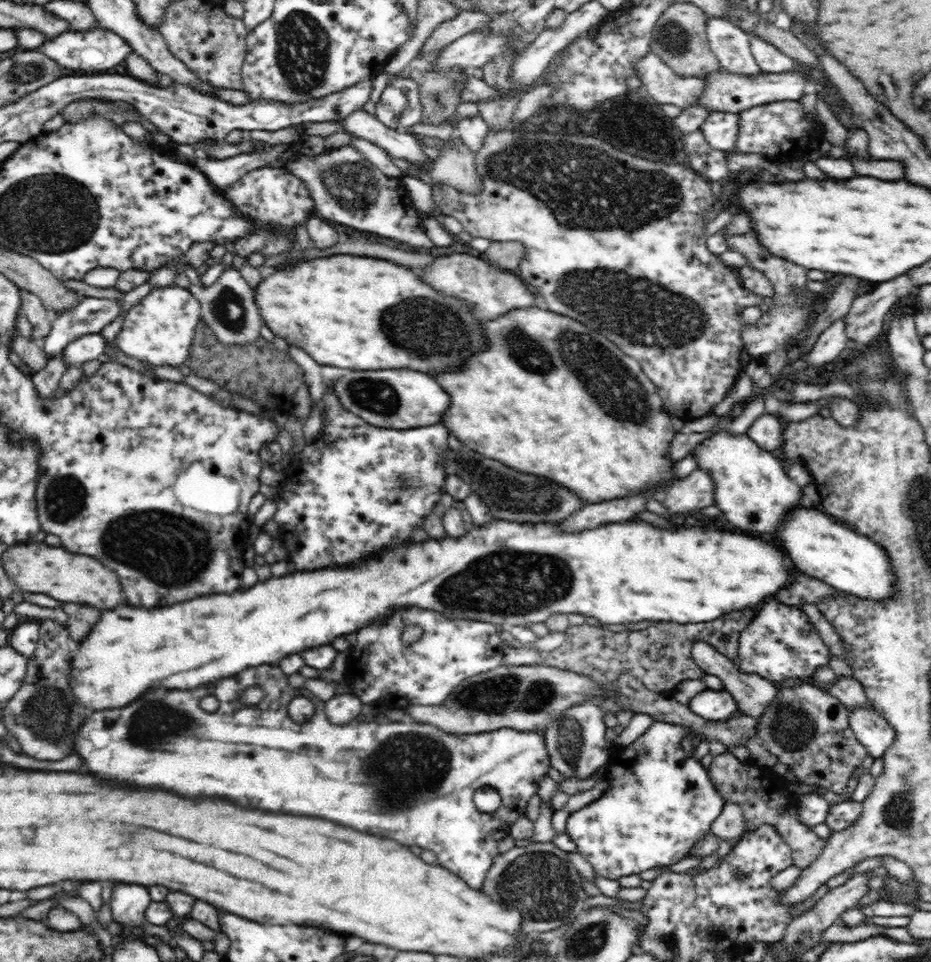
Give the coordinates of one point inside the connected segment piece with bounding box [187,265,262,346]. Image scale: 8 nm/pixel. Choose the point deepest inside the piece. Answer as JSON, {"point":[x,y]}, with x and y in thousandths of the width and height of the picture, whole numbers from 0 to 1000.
{"point":[244,319]}

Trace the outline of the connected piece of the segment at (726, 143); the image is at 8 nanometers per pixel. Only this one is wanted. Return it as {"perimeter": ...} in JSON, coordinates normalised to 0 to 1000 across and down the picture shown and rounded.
{"perimeter":[[[766,115],[756,123],[752,136],[766,155],[782,159],[791,153],[793,146],[793,117]]]}

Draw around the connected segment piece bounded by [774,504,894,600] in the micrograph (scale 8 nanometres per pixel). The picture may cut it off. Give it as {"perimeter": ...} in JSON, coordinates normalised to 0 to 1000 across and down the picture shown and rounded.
{"perimeter":[[[856,527],[831,553],[840,559],[845,580],[868,599],[873,599],[897,613],[922,622],[956,624],[960,622],[960,595],[954,575],[919,552],[894,543],[890,536],[876,529]]]}

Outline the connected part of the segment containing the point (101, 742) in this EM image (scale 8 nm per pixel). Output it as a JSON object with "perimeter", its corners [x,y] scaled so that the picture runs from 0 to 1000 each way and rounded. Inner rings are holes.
{"perimeter":[[[298,689],[280,690],[279,692],[262,695],[253,703],[241,704],[241,707],[236,707],[232,711],[215,713],[215,715],[211,715],[206,719],[202,719],[202,717],[200,719],[195,719],[195,717],[185,717],[185,719],[183,717],[161,717],[153,726],[148,726],[146,730],[137,732],[137,736],[101,740],[101,742],[97,742],[90,748],[90,755],[82,763],[79,784],[90,788],[90,794],[86,798],[88,802],[99,802],[99,805],[107,807],[110,811],[118,811],[122,815],[142,815],[146,819],[176,819],[178,823],[185,823],[185,825],[191,825],[191,827],[198,827],[198,830],[213,830],[213,827],[241,830],[241,832],[249,832],[249,834],[253,834],[258,838],[279,840],[279,842],[288,842],[288,844],[309,844],[309,846],[318,846],[318,848],[350,850],[350,852],[357,852],[361,857],[382,861],[387,865],[395,865],[397,867],[397,863],[400,863],[400,867],[404,867],[404,869],[421,871],[421,873],[425,873],[425,875],[437,880],[451,879],[451,881],[464,885],[468,889],[472,900],[492,910],[495,915],[498,915],[499,919],[513,926],[518,924],[524,906],[528,901],[531,891],[536,887],[534,883],[535,875],[544,866],[544,861],[555,852],[556,847],[554,843],[559,842],[559,840],[565,840],[567,832],[574,825],[577,825],[578,815],[580,815],[580,811],[584,809],[584,806],[591,802],[592,796],[583,760],[579,762],[555,760],[551,757],[537,757],[537,759],[528,761],[491,764],[477,761],[466,754],[449,752],[449,749],[446,751],[444,748],[407,753],[401,748],[386,751],[380,746],[376,753],[357,753],[349,741],[349,730],[337,723],[325,711],[321,716],[310,714],[309,702],[303,699]],[[269,715],[279,715],[284,720],[284,725],[277,732],[263,732],[260,730],[264,717],[269,717]],[[320,721],[333,726],[337,730],[337,736],[339,736],[339,740],[333,746],[333,751],[327,751],[327,753],[318,753],[309,744],[308,734],[311,732],[311,728],[316,728]],[[519,818],[531,819],[538,827],[537,838],[530,845],[516,844],[509,836],[509,823]]]}

